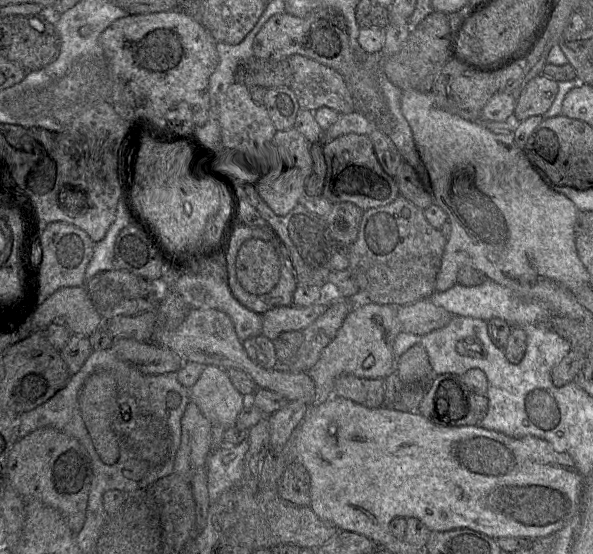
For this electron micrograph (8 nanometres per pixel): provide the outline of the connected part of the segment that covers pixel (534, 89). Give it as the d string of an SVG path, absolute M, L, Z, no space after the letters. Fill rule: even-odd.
M542 74L533 78L516 100L512 122L520 123L532 116L542 116L552 106L557 91L557 81Z

